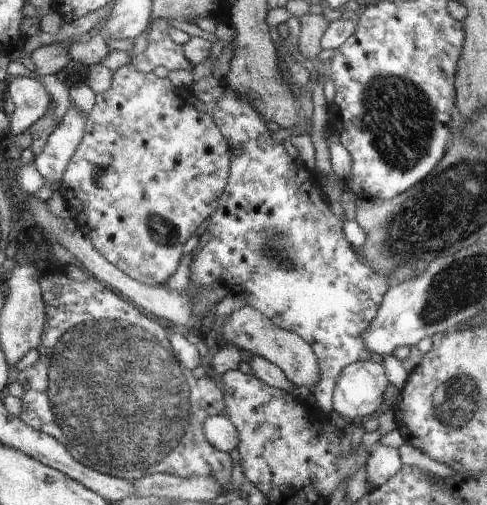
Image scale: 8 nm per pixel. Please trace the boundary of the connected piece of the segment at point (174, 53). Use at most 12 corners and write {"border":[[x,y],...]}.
{"border":[[165,19],[152,20],[148,46],[132,55],[134,70],[192,71]]}

